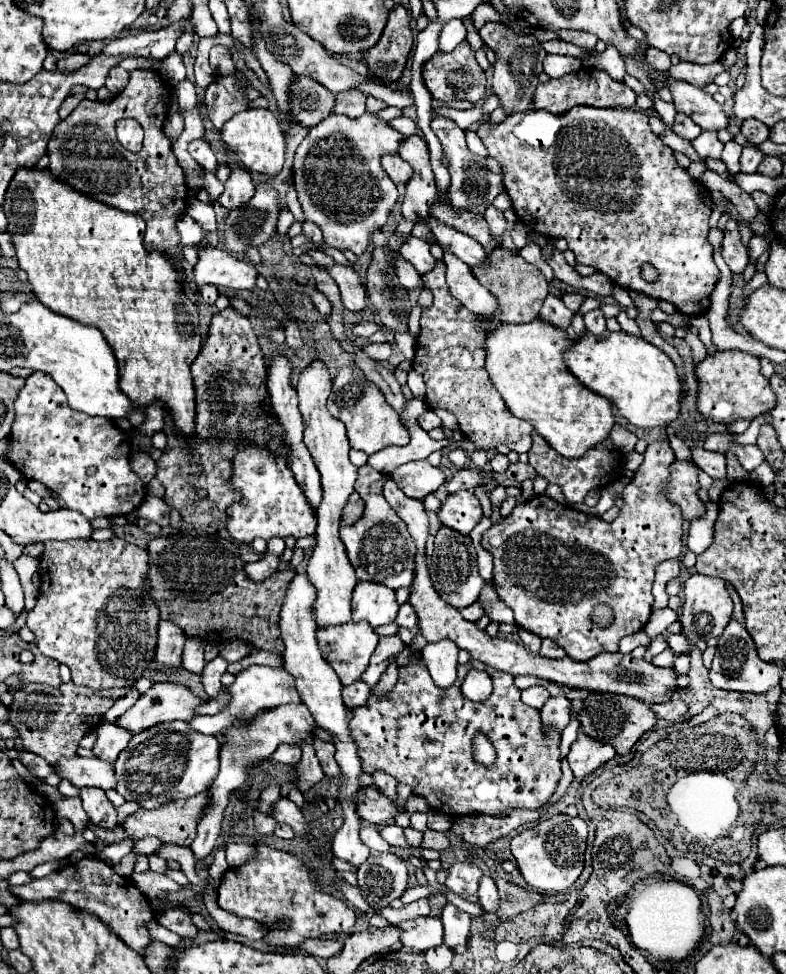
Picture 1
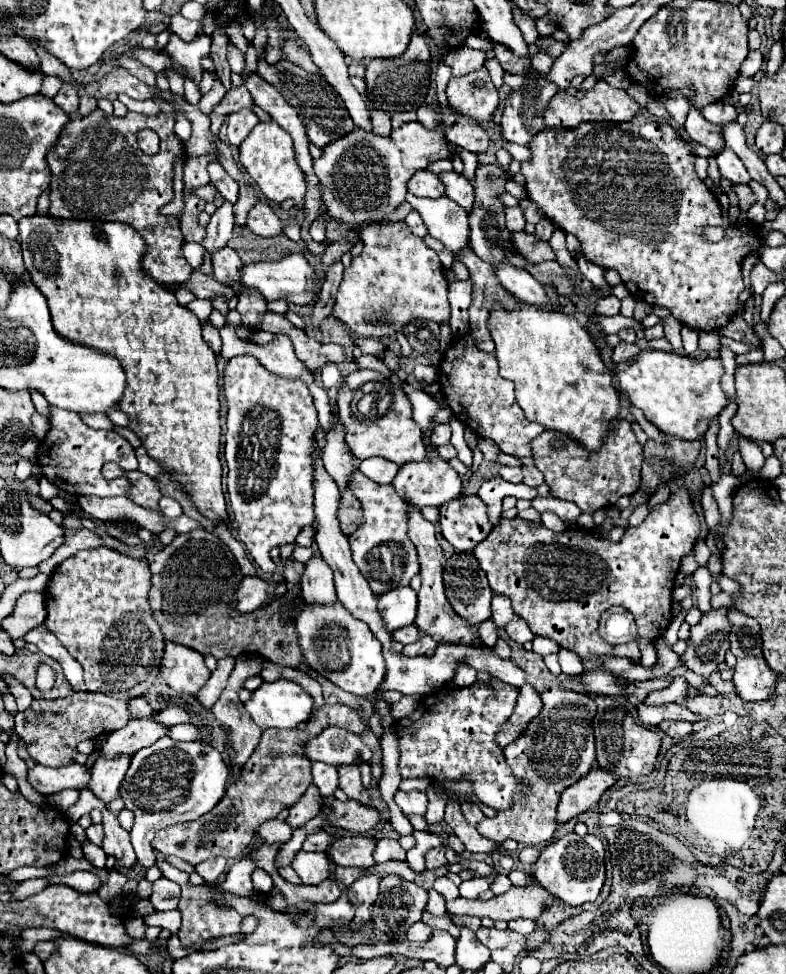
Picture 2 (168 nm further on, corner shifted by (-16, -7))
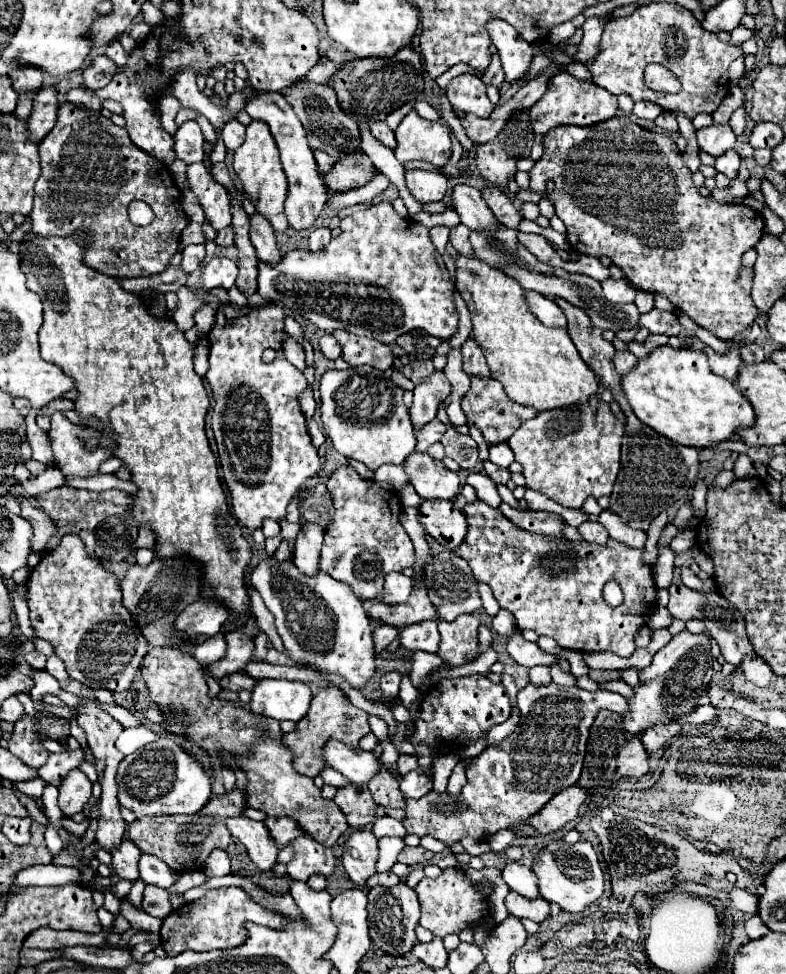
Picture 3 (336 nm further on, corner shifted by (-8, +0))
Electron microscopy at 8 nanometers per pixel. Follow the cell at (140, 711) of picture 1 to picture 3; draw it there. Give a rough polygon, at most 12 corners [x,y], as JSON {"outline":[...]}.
{"outline":[[82,749],[52,753],[38,769],[58,787],[84,761]]}

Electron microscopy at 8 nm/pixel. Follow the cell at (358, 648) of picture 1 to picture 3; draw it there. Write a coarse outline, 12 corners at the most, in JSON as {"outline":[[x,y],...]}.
{"outline":[[268,557],[250,573],[292,659],[362,689],[372,625],[350,585]]}

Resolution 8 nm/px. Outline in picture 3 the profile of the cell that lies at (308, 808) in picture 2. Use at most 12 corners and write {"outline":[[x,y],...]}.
{"outline":[[292,817],[266,819],[278,849],[300,837],[302,831]]}

